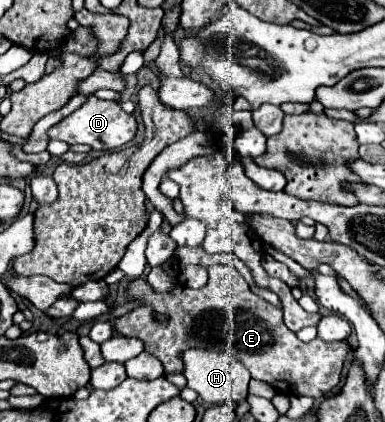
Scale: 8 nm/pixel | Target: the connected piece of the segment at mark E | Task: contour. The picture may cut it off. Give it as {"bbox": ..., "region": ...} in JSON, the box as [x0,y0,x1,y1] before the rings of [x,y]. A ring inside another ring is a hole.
{"bbox":[115,264,353,398],"region":[[[215,264],[207,268],[209,282],[203,288],[189,288],[183,284],[177,284],[169,292],[155,292],[153,286],[143,280],[135,278],[127,286],[127,296],[131,302],[137,302],[139,308],[133,308],[131,312],[115,318],[115,330],[123,336],[135,336],[145,342],[145,352],[161,360],[165,374],[183,374],[183,350],[189,348],[211,348],[219,352],[235,352],[235,356],[243,362],[243,366],[253,374],[253,378],[259,378],[267,384],[271,384],[275,390],[283,390],[283,394],[289,396],[309,396],[309,398],[325,398],[341,380],[341,370],[347,360],[347,356],[353,352],[353,348],[347,342],[323,342],[319,338],[311,342],[301,342],[295,332],[291,332],[281,316],[281,310],[253,294],[247,286],[247,282],[239,276],[239,272],[231,266]],[[153,312],[163,312],[169,316],[169,322],[163,326],[153,320]]]}

